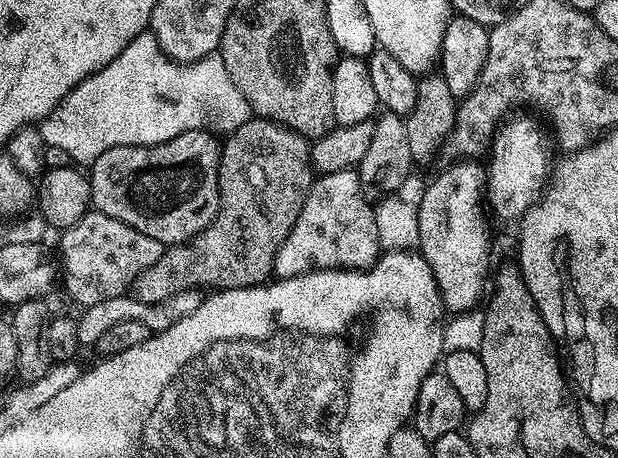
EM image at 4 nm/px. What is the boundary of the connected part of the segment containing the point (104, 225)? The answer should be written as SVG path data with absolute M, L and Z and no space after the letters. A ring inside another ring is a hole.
M90 209L75 225L64 228L61 235L61 255L59 263L63 268L63 283L69 295L82 308L99 305L99 301L108 301L111 297L126 294L132 288L135 277L143 269L151 269L159 257L163 257L166 244L107 217L107 213Z

